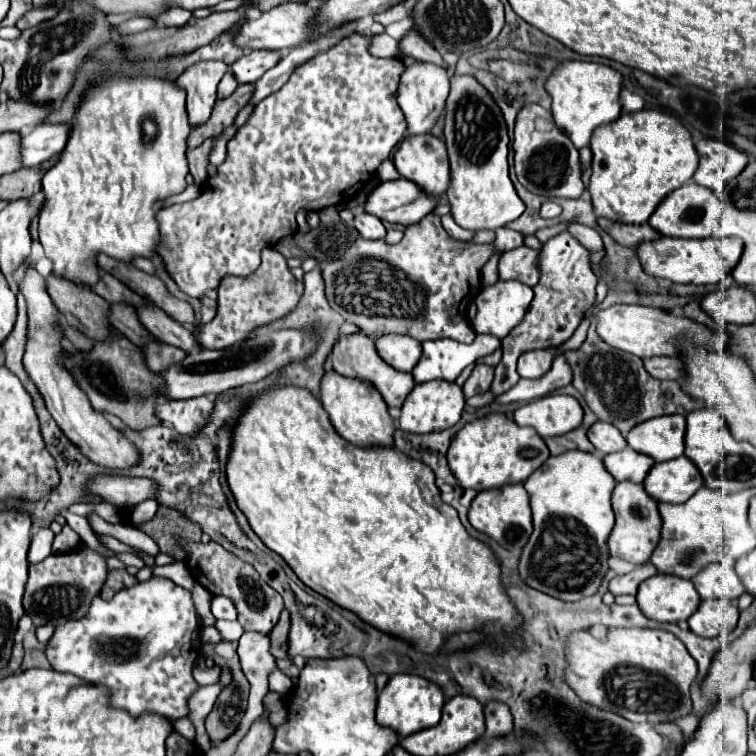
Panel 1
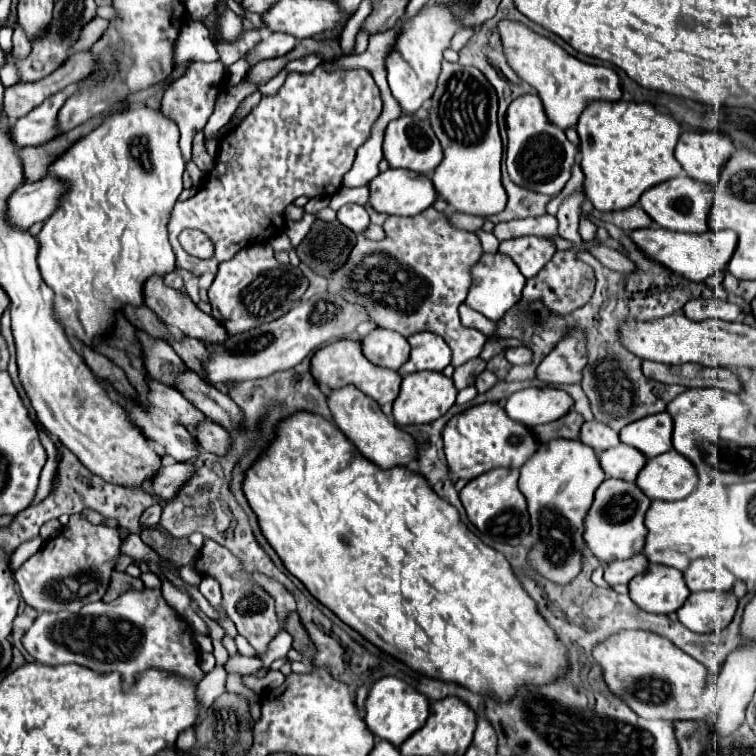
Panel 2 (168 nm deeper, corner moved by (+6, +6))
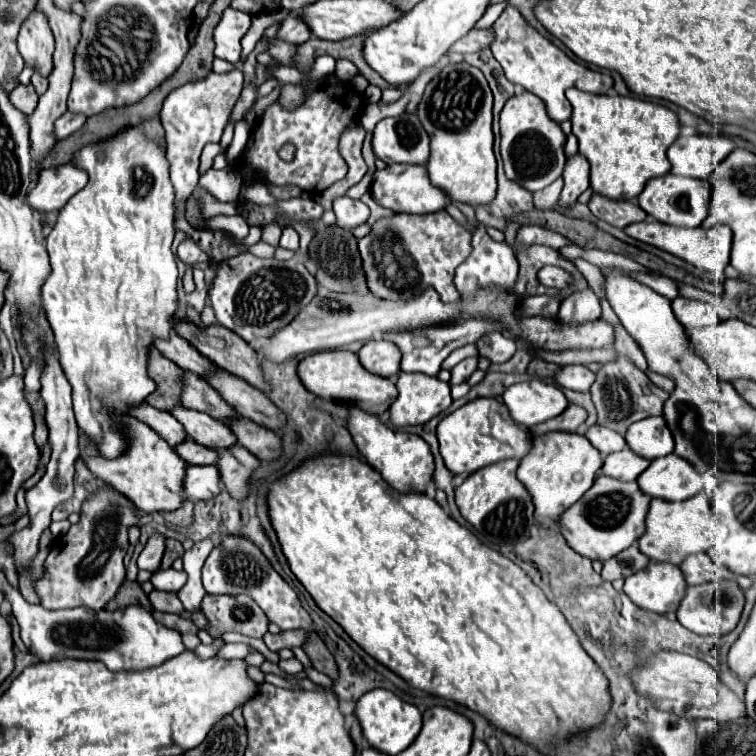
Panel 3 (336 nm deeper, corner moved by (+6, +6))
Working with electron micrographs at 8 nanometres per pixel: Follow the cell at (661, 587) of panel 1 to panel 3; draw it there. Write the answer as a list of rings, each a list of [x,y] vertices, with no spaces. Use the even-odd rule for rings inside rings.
[[[649,562],[643,572],[637,572],[625,580],[623,592],[643,610],[667,614],[679,608],[687,590],[687,582],[679,566]]]

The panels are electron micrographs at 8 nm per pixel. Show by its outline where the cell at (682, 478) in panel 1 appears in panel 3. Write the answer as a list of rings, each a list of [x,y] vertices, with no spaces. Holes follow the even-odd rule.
[[[675,454],[651,460],[649,468],[637,478],[637,484],[643,494],[661,500],[687,500],[703,490],[699,472]]]

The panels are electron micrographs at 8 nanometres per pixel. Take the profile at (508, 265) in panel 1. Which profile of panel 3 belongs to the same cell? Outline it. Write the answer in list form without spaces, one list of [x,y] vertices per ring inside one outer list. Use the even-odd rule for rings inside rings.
[[[521,226],[515,238],[515,246],[533,246],[533,244],[543,244],[543,246],[559,250],[565,244],[569,244],[569,240],[543,226]]]

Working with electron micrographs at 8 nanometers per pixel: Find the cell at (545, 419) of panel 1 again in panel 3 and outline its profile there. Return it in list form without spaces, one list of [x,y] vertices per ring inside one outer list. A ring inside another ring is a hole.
[[[541,380],[509,386],[503,394],[503,402],[509,408],[511,418],[525,428],[555,418],[569,406],[559,386]]]

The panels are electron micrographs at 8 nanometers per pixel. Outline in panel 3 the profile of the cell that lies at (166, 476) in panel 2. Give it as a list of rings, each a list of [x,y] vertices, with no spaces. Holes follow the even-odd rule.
[[[187,466],[183,480],[183,494],[189,500],[209,500],[219,494],[221,480],[215,466]]]

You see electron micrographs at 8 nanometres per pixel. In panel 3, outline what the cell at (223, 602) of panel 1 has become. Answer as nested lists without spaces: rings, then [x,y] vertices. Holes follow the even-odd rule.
[[[227,536],[223,544],[215,546],[203,566],[203,588],[207,594],[247,594],[265,610],[267,618],[275,622],[281,630],[311,630],[313,622],[305,608],[301,606],[293,588],[271,568],[269,560],[255,548],[255,544],[247,544],[247,540],[235,540],[235,536]]]

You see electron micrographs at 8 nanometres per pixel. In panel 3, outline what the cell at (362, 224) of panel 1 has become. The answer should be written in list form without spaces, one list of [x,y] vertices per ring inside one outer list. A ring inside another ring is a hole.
[[[347,196],[333,200],[333,212],[337,214],[337,226],[347,230],[365,224],[369,218],[369,208],[361,200],[351,200]]]

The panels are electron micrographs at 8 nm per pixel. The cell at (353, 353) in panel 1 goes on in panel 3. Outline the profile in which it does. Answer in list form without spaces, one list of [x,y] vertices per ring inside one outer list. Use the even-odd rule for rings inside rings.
[[[329,350],[329,352],[317,352],[311,356],[305,356],[299,362],[297,372],[299,372],[299,378],[303,380],[303,386],[307,386],[309,392],[313,392],[315,396],[337,400],[337,402],[353,402],[359,408],[377,416],[381,416],[393,404],[397,396],[397,388],[389,378],[381,378],[367,372],[361,366],[357,354],[347,350]]]

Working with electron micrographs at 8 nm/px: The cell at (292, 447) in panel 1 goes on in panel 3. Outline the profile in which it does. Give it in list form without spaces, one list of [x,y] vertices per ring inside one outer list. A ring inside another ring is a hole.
[[[343,404],[347,408],[347,430],[353,436],[353,442],[359,450],[359,454],[373,466],[369,466],[363,458],[347,456],[347,454],[325,454],[325,456],[313,456],[311,460],[305,460],[299,468],[291,470],[283,478],[271,482],[267,486],[267,510],[271,526],[279,538],[281,550],[289,562],[291,572],[297,576],[297,580],[305,586],[305,590],[313,596],[315,604],[329,614],[369,656],[373,656],[377,662],[399,674],[403,680],[409,682],[409,686],[425,690],[429,694],[465,704],[467,708],[483,714],[491,724],[497,728],[503,728],[505,732],[517,734],[521,740],[527,740],[529,744],[535,744],[535,748],[549,752],[551,744],[557,738],[573,736],[581,730],[593,728],[595,722],[599,724],[603,720],[603,714],[609,708],[609,692],[607,692],[607,678],[603,672],[599,672],[597,664],[589,658],[589,654],[581,648],[579,638],[567,624],[565,616],[559,612],[559,608],[547,600],[547,596],[531,582],[531,578],[509,558],[495,552],[493,548],[481,544],[465,526],[461,526],[457,520],[453,520],[433,498],[429,498],[425,492],[427,482],[433,476],[433,456],[429,450],[429,444],[419,438],[417,434],[405,434],[401,430],[391,430],[385,426],[375,414],[369,414],[361,410],[355,404]]]

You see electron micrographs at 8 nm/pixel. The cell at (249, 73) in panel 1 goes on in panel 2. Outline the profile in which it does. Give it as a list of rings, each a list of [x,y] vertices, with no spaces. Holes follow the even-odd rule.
[[[271,32],[257,44],[257,48],[253,48],[247,54],[247,60],[255,62],[255,60],[265,60],[265,58],[277,58],[291,52],[295,46],[297,46],[297,40],[293,36],[287,36],[283,32]]]

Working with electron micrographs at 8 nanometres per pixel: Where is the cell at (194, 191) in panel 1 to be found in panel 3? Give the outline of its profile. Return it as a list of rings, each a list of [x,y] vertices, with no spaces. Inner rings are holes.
[[[218,215],[212,217],[212,221],[205,221],[204,225],[208,228],[208,230],[228,231],[238,240],[244,239],[248,235],[250,228],[250,226],[241,215]]]

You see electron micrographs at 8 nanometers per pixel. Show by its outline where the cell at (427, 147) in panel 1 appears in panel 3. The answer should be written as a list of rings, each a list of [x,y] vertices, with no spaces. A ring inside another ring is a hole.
[[[415,114],[383,118],[373,132],[373,152],[385,164],[421,164],[429,160],[429,134]]]

